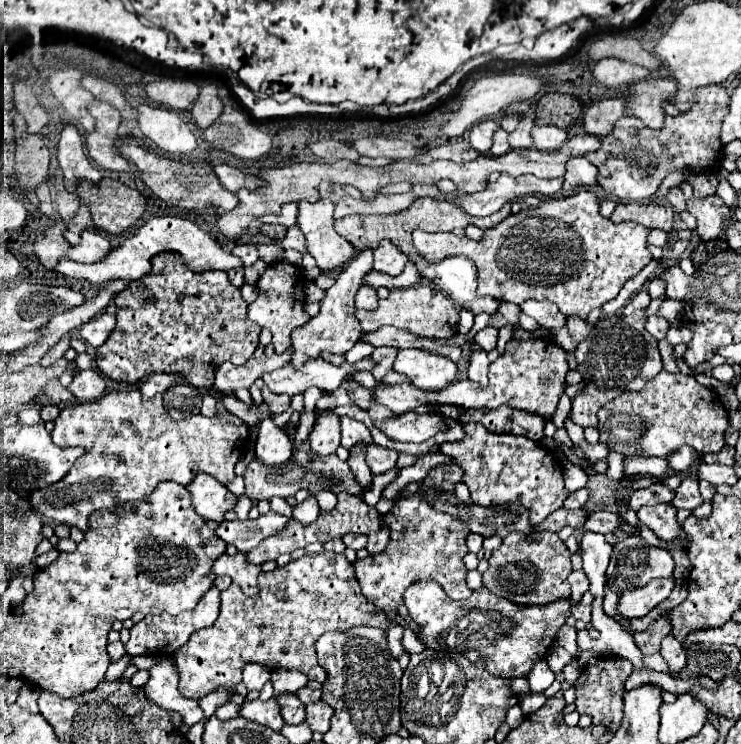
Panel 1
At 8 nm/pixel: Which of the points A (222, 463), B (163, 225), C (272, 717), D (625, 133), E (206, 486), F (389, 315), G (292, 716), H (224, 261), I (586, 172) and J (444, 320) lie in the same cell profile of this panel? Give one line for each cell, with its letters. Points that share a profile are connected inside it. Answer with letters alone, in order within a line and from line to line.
A
B H
C
D
E
F J
G
I

